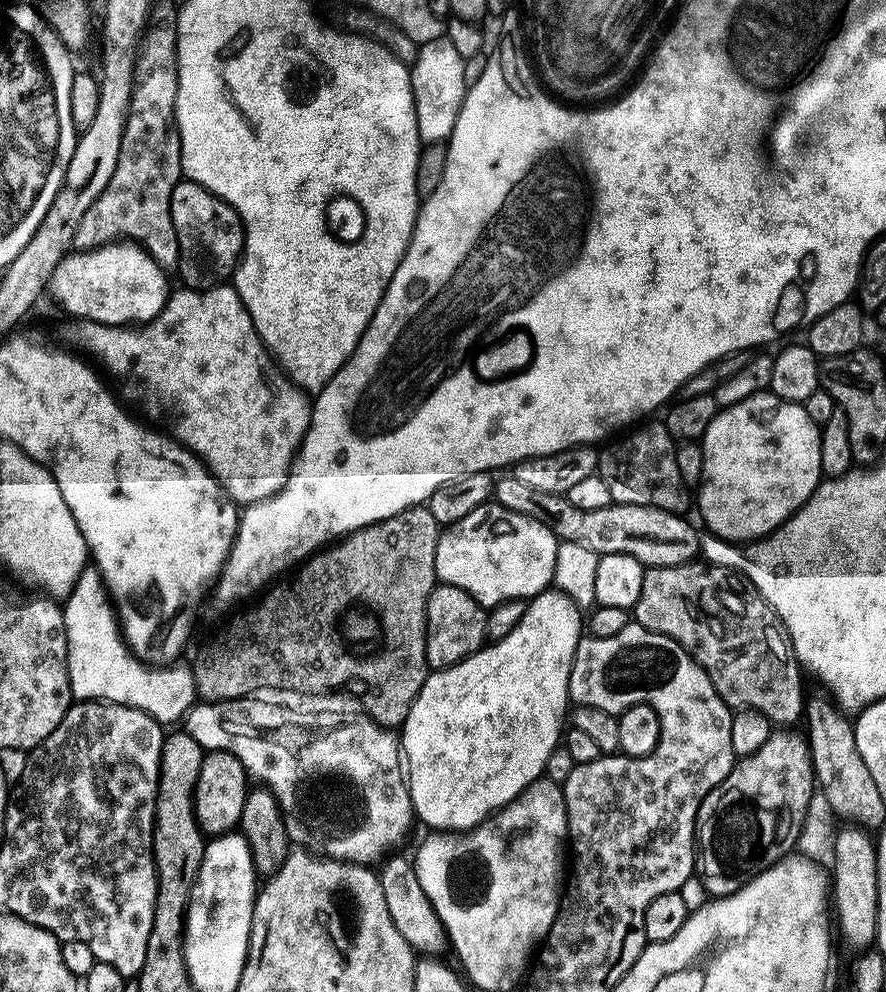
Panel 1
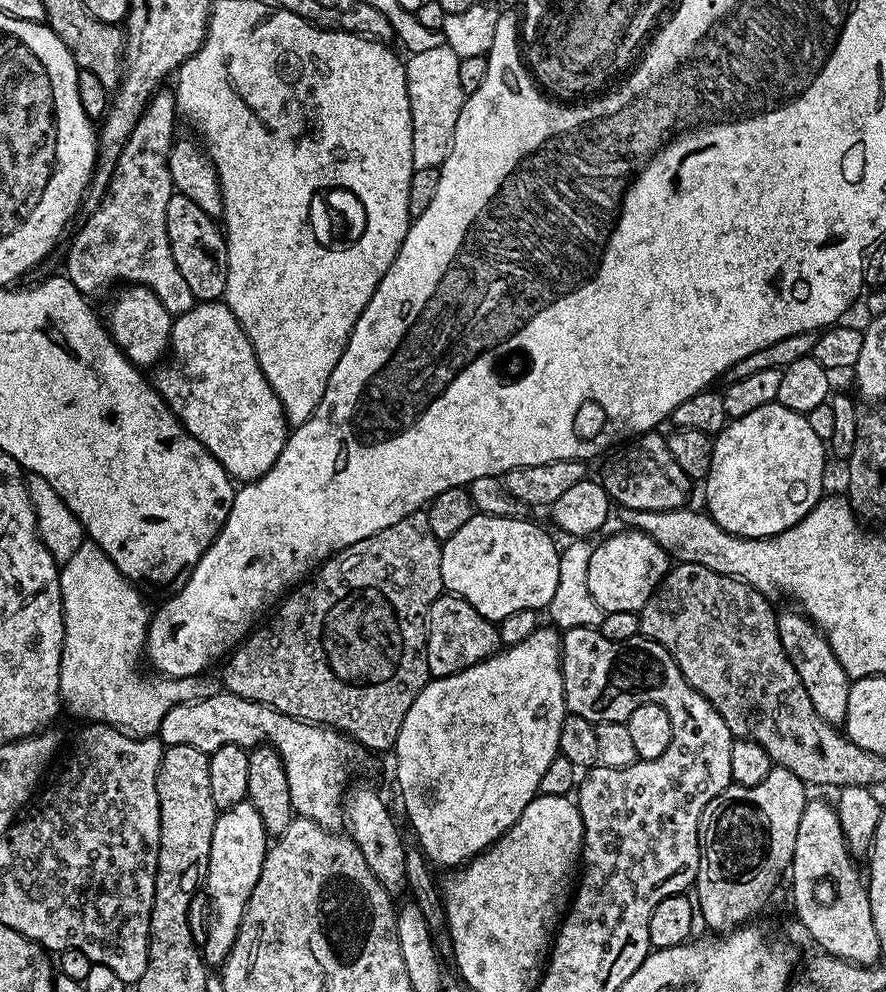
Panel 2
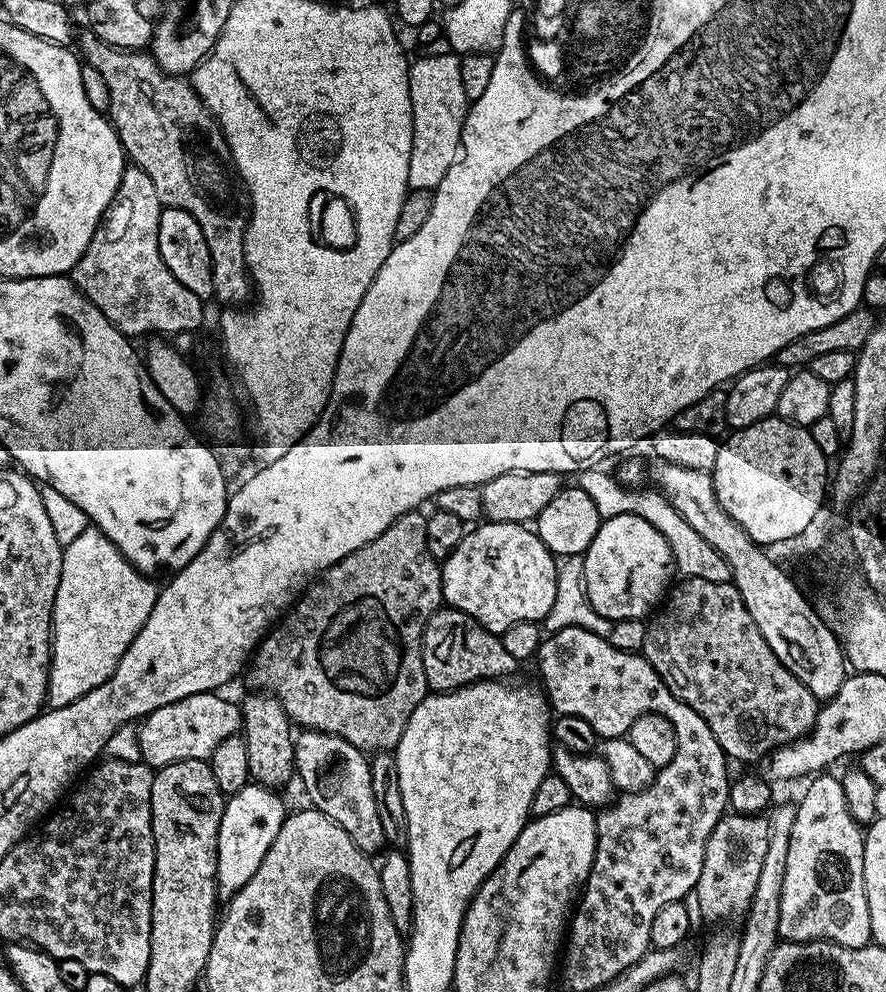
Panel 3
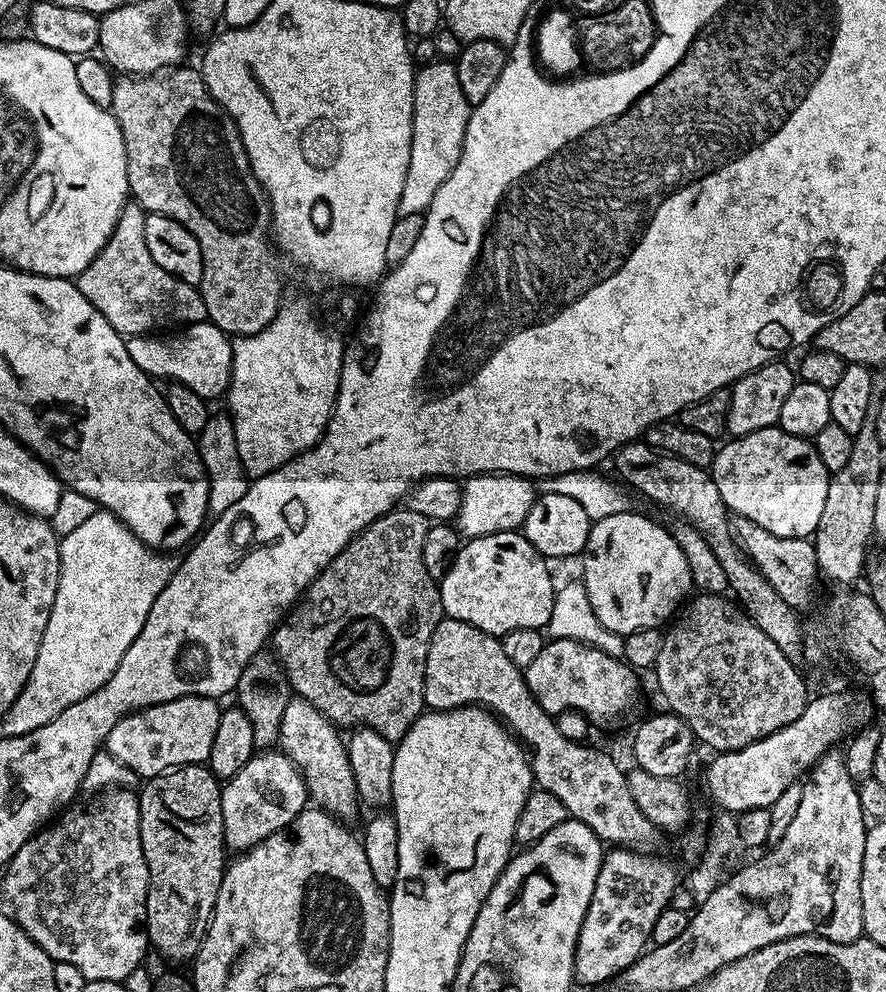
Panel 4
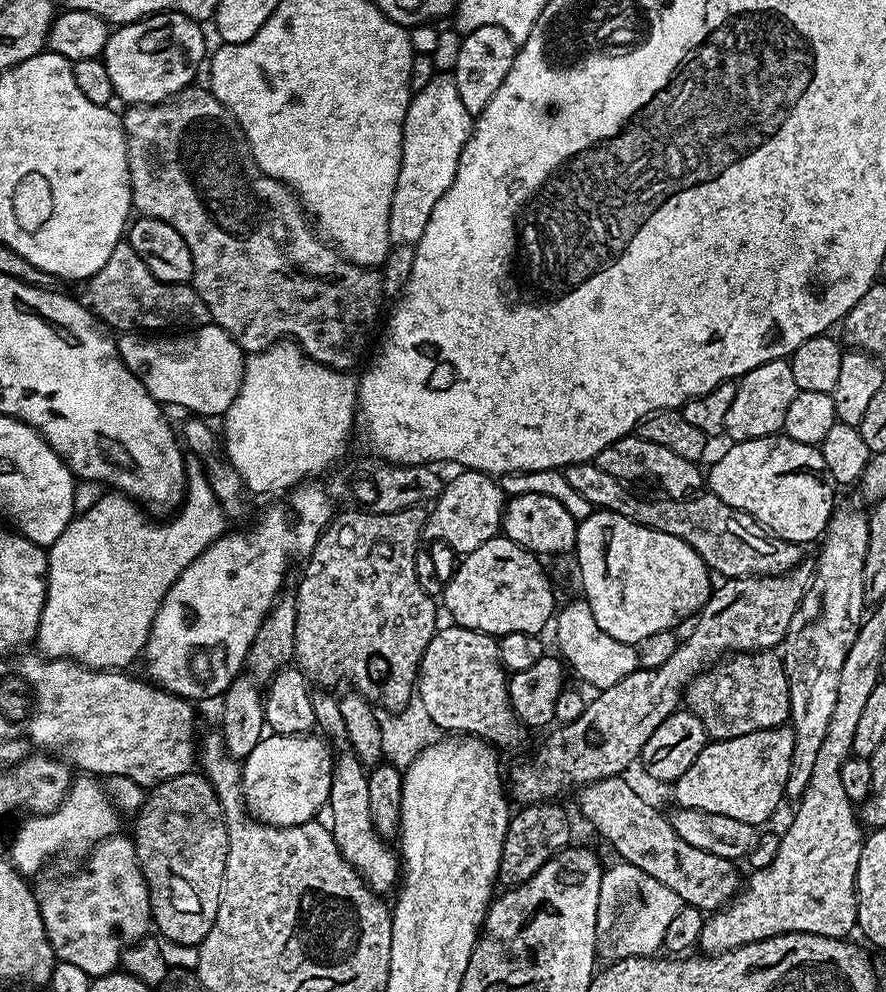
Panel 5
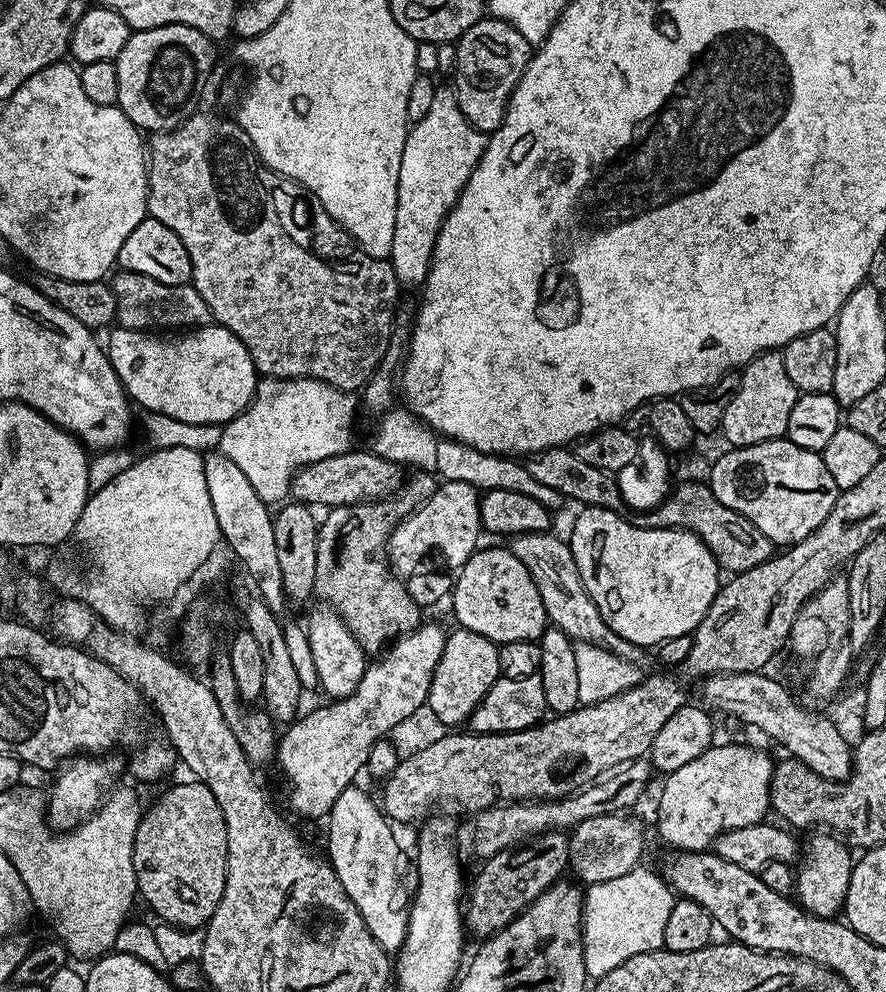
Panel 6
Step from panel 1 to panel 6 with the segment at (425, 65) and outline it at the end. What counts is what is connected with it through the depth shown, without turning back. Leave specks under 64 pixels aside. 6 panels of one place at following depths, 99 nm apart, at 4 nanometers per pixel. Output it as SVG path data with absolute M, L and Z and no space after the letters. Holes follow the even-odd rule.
M437 87L430 110L426 110L426 114L422 114L422 118L409 127L406 146L402 150L402 170L398 170L398 210L394 218L394 246L390 246L390 263L401 285L423 285L428 276L428 268L432 265L432 251L442 222L458 202L487 145L488 136L470 126L462 110L458 110L455 91L451 87Z

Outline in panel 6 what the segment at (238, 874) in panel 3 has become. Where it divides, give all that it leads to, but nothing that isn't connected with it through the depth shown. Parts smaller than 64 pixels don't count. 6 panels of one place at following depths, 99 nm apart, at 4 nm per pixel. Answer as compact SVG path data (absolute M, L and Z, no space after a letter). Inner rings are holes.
M421 623L419 628L405 632L379 658L367 665L362 674L362 682L358 682L358 690L345 700L332 700L329 708L316 708L313 712L305 711L295 722L283 729L276 745L275 763L280 763L280 772L288 783L288 804L300 816L327 817L328 811L338 802L338 794L353 783L356 775L365 771L367 755L371 747L380 739L387 737L407 715L416 708L427 704L430 694L430 682L434 678L434 670L438 666L438 658L442 658L442 650L446 646L448 632L436 624Z

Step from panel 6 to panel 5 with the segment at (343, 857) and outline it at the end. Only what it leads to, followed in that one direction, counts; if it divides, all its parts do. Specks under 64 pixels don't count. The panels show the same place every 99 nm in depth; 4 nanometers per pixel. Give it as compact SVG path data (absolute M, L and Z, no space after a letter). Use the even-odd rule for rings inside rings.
M351 750L337 751L332 765L332 781L328 795L327 811L332 811L330 827L332 837L338 850L359 872L364 883L377 894L385 894L397 887L402 876L402 860L395 851L392 852L385 839L375 830L370 820L369 787L367 785L369 769Z

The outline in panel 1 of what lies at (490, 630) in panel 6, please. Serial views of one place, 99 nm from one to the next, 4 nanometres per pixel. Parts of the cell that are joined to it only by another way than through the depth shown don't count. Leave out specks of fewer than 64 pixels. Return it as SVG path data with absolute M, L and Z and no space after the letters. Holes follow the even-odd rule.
M489 502L478 506L478 510L470 510L466 518L441 531L436 579L441 584L466 590L485 610L507 600L527 602L553 583L557 547L556 535L542 522Z

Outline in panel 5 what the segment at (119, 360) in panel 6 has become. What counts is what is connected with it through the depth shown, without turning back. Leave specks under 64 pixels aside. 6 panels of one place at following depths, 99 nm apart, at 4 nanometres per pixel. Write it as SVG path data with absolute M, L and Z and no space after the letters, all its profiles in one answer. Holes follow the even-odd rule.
M214 323L184 330L179 334L152 334L149 335L152 336L149 340L144 336L147 335L137 334L135 331L125 332L116 340L116 350L122 363L135 374L138 382L142 382L142 386L146 386L148 393L161 406L173 404L174 407L185 408L188 414L195 414L200 418L223 417L234 402L244 376L246 353L237 346L234 338L230 338L226 330L222 330Z

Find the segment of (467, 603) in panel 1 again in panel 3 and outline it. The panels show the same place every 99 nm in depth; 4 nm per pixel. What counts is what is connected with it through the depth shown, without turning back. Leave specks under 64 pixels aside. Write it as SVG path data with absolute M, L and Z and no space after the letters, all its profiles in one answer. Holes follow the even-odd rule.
M441 606L426 622L422 658L426 682L433 693L452 692L480 680L508 678L518 668L518 661L506 654L506 646L502 646L497 633L483 628L470 614L447 606Z

